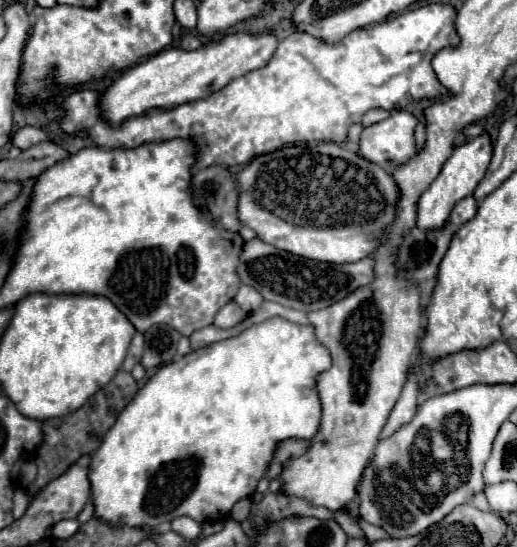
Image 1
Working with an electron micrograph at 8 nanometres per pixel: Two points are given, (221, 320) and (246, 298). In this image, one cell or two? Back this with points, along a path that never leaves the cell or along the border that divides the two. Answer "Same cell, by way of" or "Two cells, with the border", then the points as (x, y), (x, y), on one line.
Two cells, with the border (233, 301), (249, 315)

